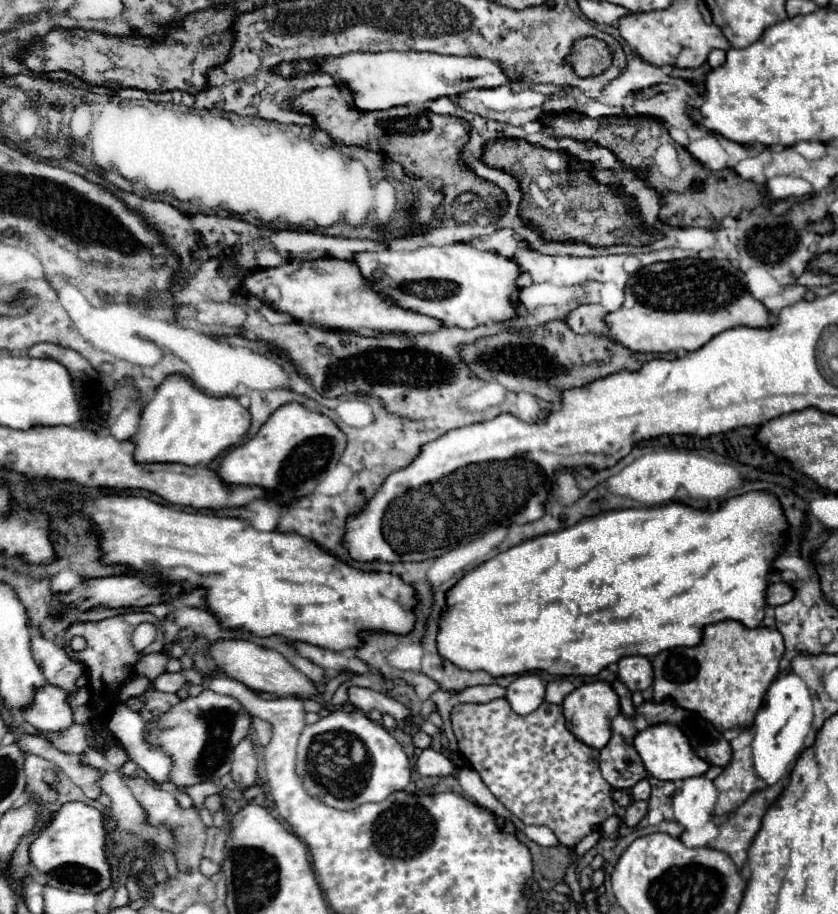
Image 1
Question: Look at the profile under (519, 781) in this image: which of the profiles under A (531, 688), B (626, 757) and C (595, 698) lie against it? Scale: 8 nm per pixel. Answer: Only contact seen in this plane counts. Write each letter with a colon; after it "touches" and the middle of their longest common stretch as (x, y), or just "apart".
A: touches (516, 712)
B: touches (600, 772)
C: touches (573, 734)

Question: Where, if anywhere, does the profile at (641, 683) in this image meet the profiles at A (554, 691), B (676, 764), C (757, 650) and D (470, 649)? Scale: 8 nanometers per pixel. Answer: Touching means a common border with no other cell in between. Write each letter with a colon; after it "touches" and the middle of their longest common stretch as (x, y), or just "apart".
A: apart
B: apart
C: touches (652, 673)
D: touches (631, 655)

